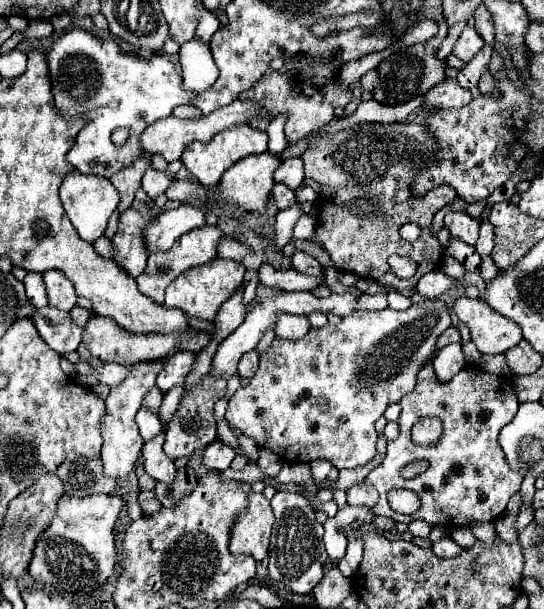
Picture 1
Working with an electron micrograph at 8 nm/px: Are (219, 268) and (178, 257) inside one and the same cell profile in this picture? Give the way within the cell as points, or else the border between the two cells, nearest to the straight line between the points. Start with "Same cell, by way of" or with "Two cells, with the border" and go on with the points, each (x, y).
Two cells, with the border (164, 304), (166, 287), (176, 277), (179, 277), (180, 273), (190, 270), (192, 267), (208, 263), (208, 261), (217, 256)

